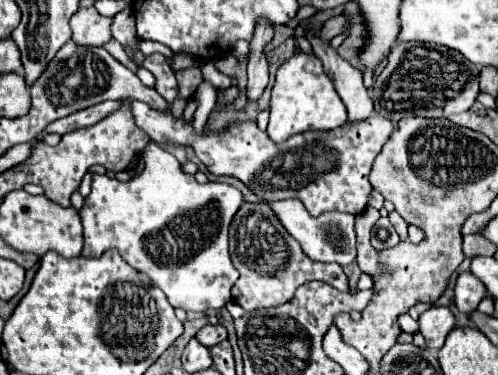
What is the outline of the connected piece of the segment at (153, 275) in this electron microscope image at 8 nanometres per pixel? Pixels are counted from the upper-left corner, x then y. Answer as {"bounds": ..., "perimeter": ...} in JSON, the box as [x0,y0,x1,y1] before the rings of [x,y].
{"bounds":[79,144,241,312],"perimeter":[[[155,144],[144,148],[141,158],[145,163],[143,172],[129,182],[119,182],[105,174],[93,174],[91,194],[85,198],[85,206],[79,212],[85,230],[83,256],[99,258],[105,250],[117,248],[127,264],[147,274],[151,282],[165,292],[173,308],[183,308],[187,312],[205,312],[211,308],[221,310],[231,300],[231,288],[239,278],[239,272],[229,258],[229,224],[241,208],[241,192],[223,182],[199,184],[195,176],[181,170],[181,164],[173,154],[155,148]]]}

